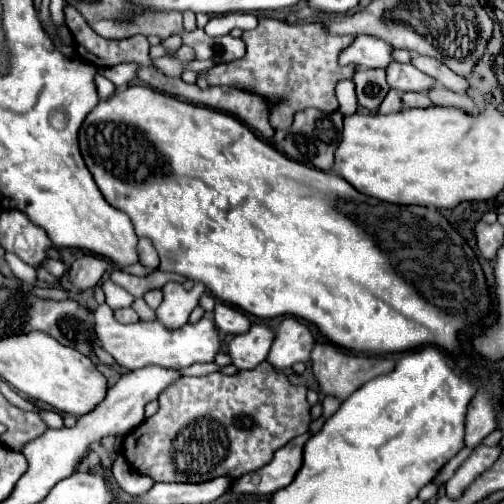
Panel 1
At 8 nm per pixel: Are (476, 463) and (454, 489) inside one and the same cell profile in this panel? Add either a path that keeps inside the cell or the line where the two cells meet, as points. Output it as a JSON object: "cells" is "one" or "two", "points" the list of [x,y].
{"cells":"one","points":[[465,474]]}

